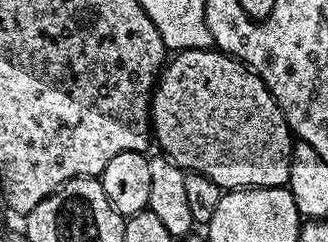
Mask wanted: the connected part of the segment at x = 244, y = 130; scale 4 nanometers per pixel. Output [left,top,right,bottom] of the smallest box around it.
[151,48,295,191]

